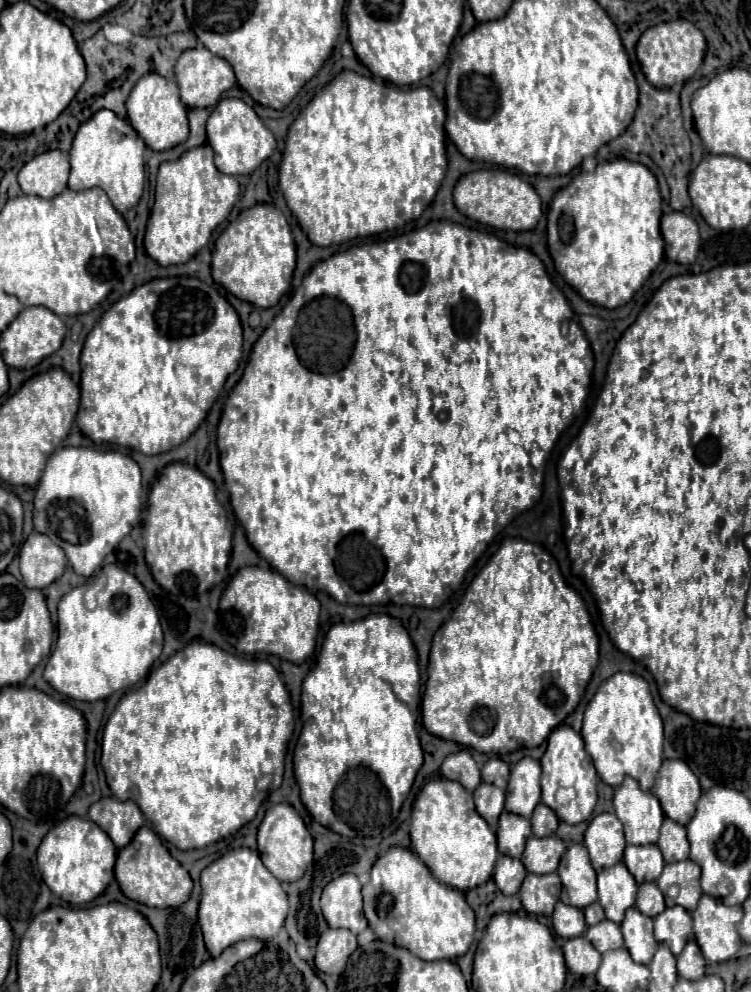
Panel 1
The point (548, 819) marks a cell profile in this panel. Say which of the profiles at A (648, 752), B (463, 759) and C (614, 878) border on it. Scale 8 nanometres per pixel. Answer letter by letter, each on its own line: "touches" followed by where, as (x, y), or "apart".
A: apart
B: apart
C: apart

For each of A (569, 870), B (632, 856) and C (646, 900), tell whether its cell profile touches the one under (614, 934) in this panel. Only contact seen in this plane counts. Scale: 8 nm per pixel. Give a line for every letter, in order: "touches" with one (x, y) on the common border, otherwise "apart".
A: apart
B: apart
C: apart

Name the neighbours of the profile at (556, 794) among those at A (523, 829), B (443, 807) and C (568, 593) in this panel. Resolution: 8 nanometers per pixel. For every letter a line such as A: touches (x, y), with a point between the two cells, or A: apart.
A: apart
B: apart
C: touches (553, 729)

